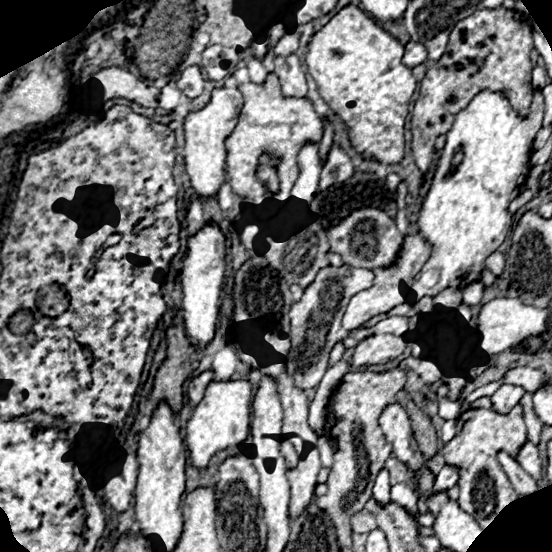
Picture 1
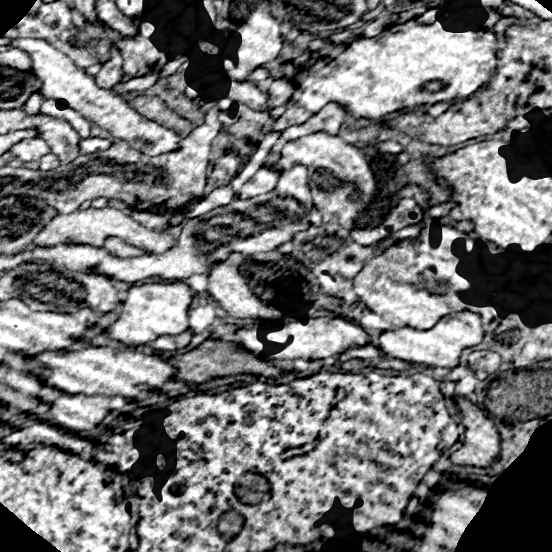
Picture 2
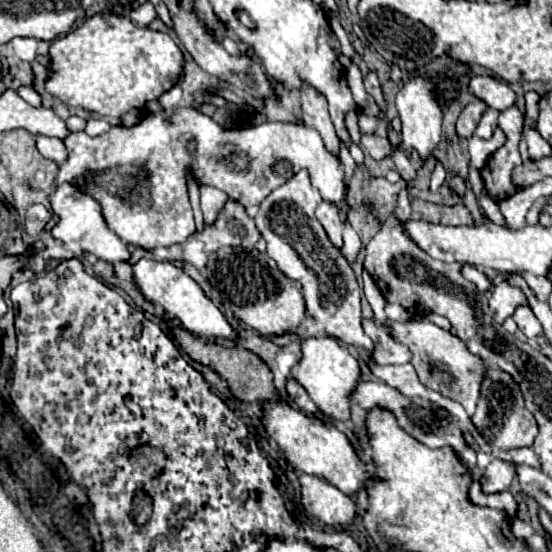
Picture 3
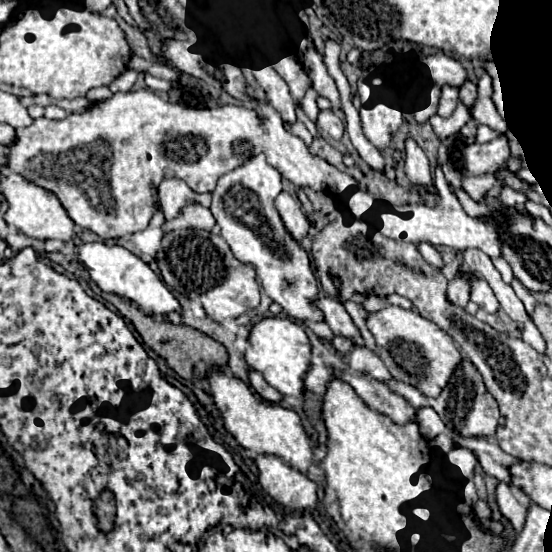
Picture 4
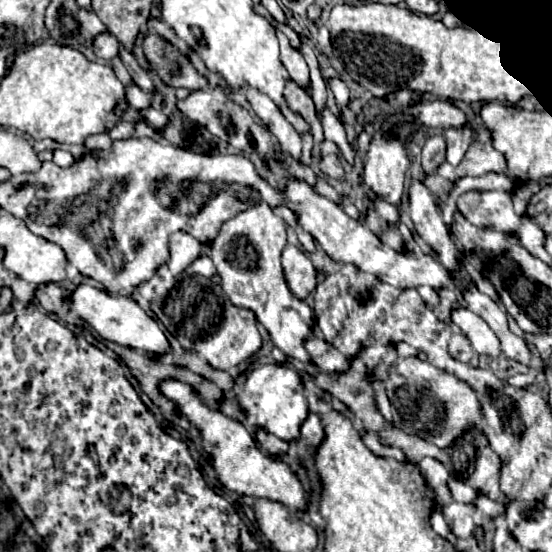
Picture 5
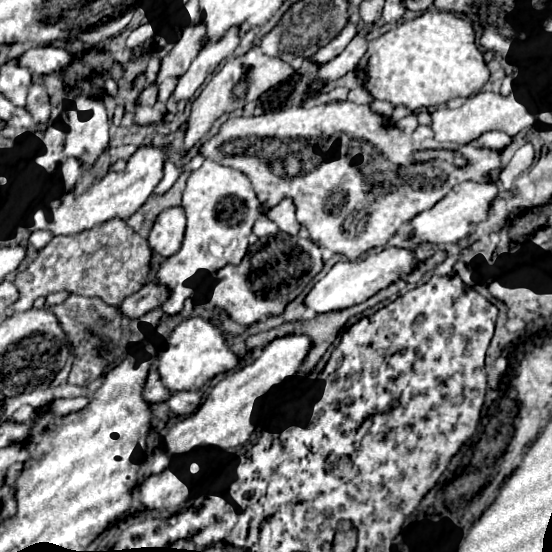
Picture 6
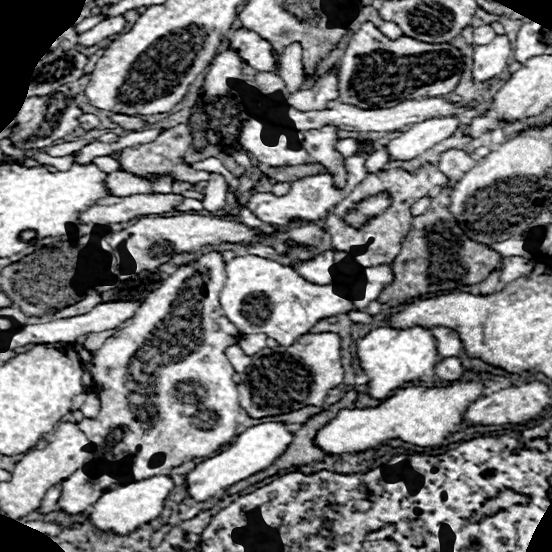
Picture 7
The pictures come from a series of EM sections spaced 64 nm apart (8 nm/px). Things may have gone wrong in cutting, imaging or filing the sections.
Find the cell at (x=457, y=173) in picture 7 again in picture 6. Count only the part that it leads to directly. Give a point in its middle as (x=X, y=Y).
(x=5, y=294)

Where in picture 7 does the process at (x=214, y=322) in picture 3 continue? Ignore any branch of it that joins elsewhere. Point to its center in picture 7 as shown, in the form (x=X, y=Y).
(x=257, y=447)

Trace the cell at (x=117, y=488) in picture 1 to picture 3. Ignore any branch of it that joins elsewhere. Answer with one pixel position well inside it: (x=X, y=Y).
(x=320, y=497)

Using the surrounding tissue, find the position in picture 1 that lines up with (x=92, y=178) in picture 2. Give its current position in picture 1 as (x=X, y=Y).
(x=351, y=482)

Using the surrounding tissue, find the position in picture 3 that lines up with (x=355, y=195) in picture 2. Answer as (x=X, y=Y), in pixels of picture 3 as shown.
(x=245, y=163)

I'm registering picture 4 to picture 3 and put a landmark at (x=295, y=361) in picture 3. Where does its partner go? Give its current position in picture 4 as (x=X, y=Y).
(x=256, y=345)

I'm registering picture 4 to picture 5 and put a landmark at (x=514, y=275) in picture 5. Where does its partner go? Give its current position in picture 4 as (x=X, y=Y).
(x=508, y=226)

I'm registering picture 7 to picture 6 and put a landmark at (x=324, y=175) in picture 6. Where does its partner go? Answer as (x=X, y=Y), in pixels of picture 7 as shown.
(x=178, y=365)

